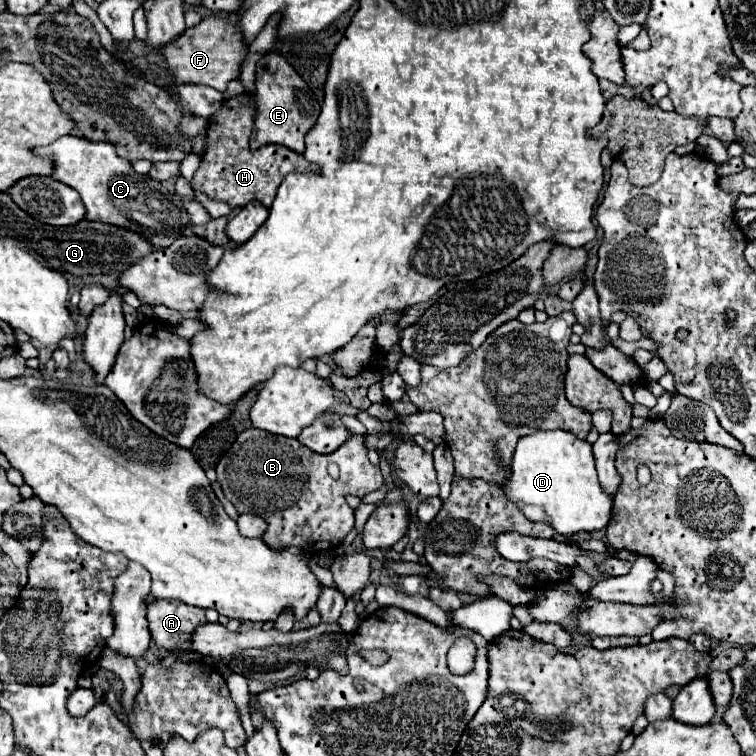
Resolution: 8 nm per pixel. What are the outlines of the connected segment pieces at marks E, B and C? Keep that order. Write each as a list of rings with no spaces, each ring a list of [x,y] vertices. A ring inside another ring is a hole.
[[[268,52],[256,66],[256,122],[250,138],[250,148],[256,150],[264,144],[282,144],[298,154],[304,152],[304,134],[312,128],[320,114],[320,102],[312,94],[310,86],[298,76],[298,72],[286,62],[284,56]]]
[[[258,428],[244,430],[228,454],[218,462],[218,482],[222,484],[222,490],[226,498],[236,506],[238,512],[250,512],[256,516],[262,516],[268,524],[268,530],[264,532],[262,540],[272,550],[286,550],[286,548],[300,548],[308,554],[316,554],[322,550],[336,548],[348,532],[354,528],[354,508],[348,506],[346,496],[358,496],[378,490],[384,482],[379,467],[371,464],[368,459],[368,448],[366,448],[366,434],[352,434],[338,450],[332,454],[316,454],[302,446],[296,438],[290,440],[286,436],[274,436]],[[336,462],[340,466],[340,476],[332,478],[328,474],[328,464]]]
[[[68,134],[48,146],[34,148],[34,152],[38,156],[52,158],[52,178],[68,184],[82,196],[88,220],[100,220],[128,228],[142,226],[142,234],[156,248],[170,246],[190,224],[190,216],[184,210],[180,196],[172,194],[162,182],[146,174],[136,174],[132,164],[120,158],[116,154],[116,146],[112,146],[110,142],[92,142],[84,136]],[[134,216],[144,216],[144,220],[136,222]]]

